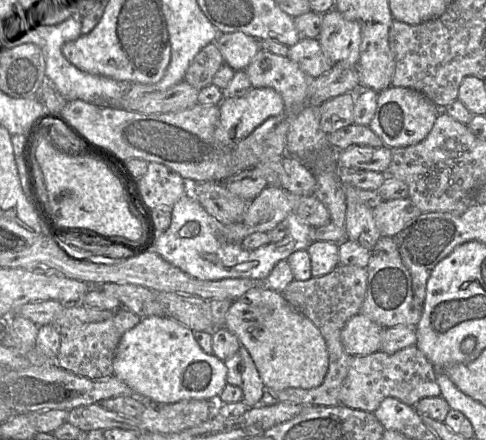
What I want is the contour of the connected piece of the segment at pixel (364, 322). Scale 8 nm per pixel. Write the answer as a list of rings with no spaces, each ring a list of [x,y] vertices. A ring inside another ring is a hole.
[[[357,314],[341,331],[341,342],[351,356],[365,356],[381,350],[384,328],[364,315]]]

